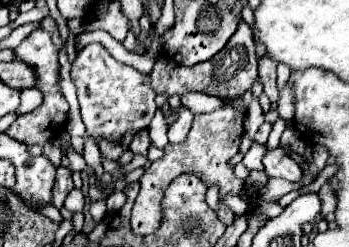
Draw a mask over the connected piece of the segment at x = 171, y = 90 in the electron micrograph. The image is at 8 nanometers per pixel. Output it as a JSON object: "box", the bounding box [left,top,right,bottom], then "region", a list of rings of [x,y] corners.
{"box":[150,20,258,98],"region":[[[240,20],[238,28],[234,32],[234,36],[228,40],[228,44],[210,60],[200,62],[192,68],[178,68],[178,64],[174,64],[172,60],[166,58],[158,58],[154,64],[154,70],[150,74],[152,78],[152,90],[156,94],[166,94],[166,96],[184,96],[186,92],[204,92],[204,94],[212,94],[216,98],[236,98],[240,94],[244,94],[246,90],[252,88],[252,84],[258,78],[258,60],[256,60],[256,50],[254,50],[254,38],[250,32],[250,26]]]}

